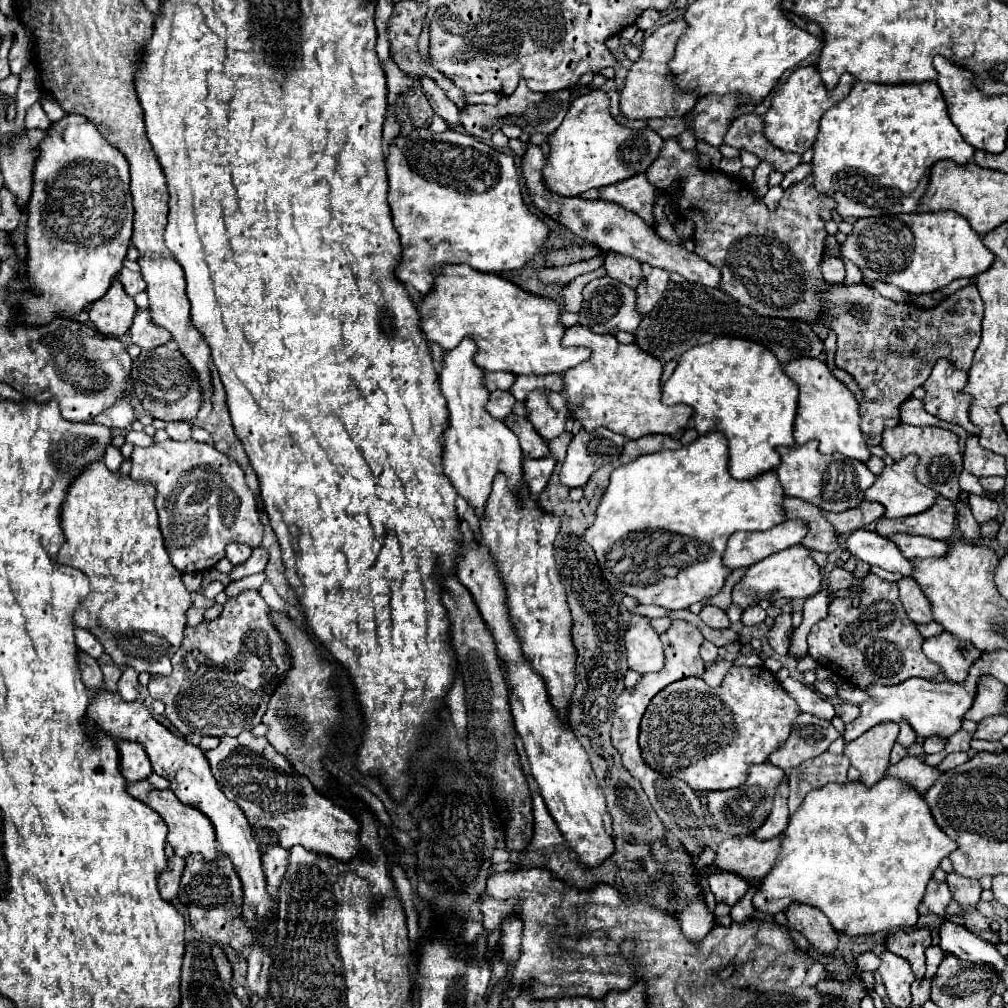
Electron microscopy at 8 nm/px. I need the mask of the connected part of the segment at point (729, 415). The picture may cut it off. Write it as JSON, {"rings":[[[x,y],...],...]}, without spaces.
{"rings":[[[717,336],[717,340],[689,348],[671,374],[671,378],[663,384],[663,404],[689,404],[695,414],[691,418],[691,426],[699,434],[707,434],[719,430],[729,440],[729,472],[737,480],[747,480],[759,476],[761,472],[775,470],[779,466],[777,446],[793,446],[793,426],[797,416],[797,384],[785,374],[783,364],[773,356],[765,346],[753,344],[753,340],[741,340],[735,336]]]}

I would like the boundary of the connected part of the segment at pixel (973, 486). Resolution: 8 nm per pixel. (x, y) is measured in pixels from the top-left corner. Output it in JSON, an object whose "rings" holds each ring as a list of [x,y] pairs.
{"rings":[[[965,469],[960,474],[959,485],[962,490],[967,491],[968,493],[985,496],[991,499],[996,498],[996,495],[986,492],[980,485],[978,478],[976,478],[972,474],[969,474],[969,472],[967,472]]]}

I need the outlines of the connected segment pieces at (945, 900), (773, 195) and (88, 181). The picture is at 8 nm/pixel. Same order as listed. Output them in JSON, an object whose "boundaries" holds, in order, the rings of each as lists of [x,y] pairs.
{"boundaries":[[[[931,880],[927,884],[927,892],[925,892],[925,898],[923,898],[923,904],[931,910],[931,912],[945,912],[945,908],[949,906],[951,902],[951,892],[947,888],[947,884],[941,884],[937,880]]],[[[771,186],[763,200],[765,200],[765,204],[767,204],[767,208],[769,208],[769,210],[775,210],[777,202],[781,200],[781,196],[783,196],[783,188],[781,188],[781,186]]],[[[65,114],[59,122],[51,124],[49,136],[39,144],[39,150],[39,160],[33,172],[33,196],[27,210],[27,282],[15,280],[9,284],[11,292],[23,288],[33,294],[33,300],[23,300],[23,320],[33,326],[47,324],[47,320],[53,320],[61,310],[77,314],[99,300],[123,268],[133,228],[129,162],[121,156],[117,146],[101,136],[93,120],[79,114]]]]}

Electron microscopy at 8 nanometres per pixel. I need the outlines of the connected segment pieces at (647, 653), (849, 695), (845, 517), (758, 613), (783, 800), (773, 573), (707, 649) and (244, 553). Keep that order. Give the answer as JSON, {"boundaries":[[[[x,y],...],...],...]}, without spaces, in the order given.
{"boundaries":[[[[635,614],[625,632],[625,648],[629,668],[639,674],[659,672],[665,666],[665,654],[659,634],[653,630],[647,616]]],[[[839,688],[837,694],[839,694],[841,700],[853,702],[853,704],[861,704],[861,702],[871,699],[868,694],[865,694],[863,690],[859,690],[859,688],[853,688],[853,690],[843,690],[843,688]]],[[[861,502],[857,508],[851,508],[847,512],[825,512],[823,516],[833,524],[833,528],[839,534],[853,534],[859,528],[871,526],[875,520],[879,520],[885,514],[883,504],[877,502]]],[[[749,606],[745,612],[743,612],[743,624],[745,626],[755,626],[755,624],[761,624],[765,620],[765,610],[761,606]]],[[[783,782],[775,794],[775,802],[773,802],[773,810],[767,816],[767,820],[763,822],[761,828],[757,828],[751,836],[757,840],[767,840],[767,838],[775,838],[779,834],[785,832],[787,822],[789,822],[789,810],[787,810],[787,782]]],[[[801,544],[791,546],[787,550],[781,550],[777,554],[767,556],[765,560],[753,564],[743,580],[735,584],[733,588],[733,602],[741,608],[747,608],[753,596],[765,598],[765,600],[779,600],[779,598],[809,598],[821,590],[821,568],[817,562],[809,556],[809,550]]],[[[707,640],[703,642],[703,646],[701,646],[701,658],[705,660],[705,664],[713,664],[717,660],[717,656],[719,656],[717,650],[719,648],[713,642],[707,642]]],[[[233,542],[233,544],[227,544],[227,548],[225,548],[225,556],[231,560],[231,564],[245,562],[249,558],[249,554],[251,554],[251,548],[245,544]]]]}

